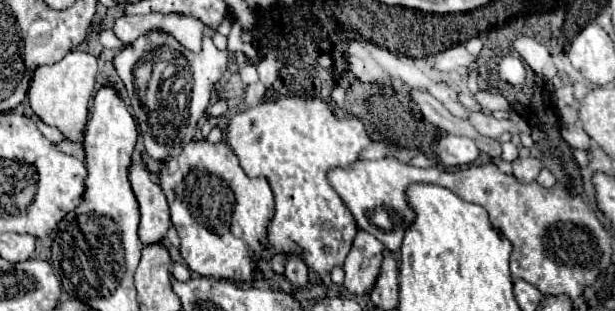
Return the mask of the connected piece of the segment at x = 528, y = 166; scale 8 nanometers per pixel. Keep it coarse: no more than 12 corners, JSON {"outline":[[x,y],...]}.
{"outline":[[535,157],[517,159],[513,175],[521,183],[531,183],[541,171],[541,161]]}

